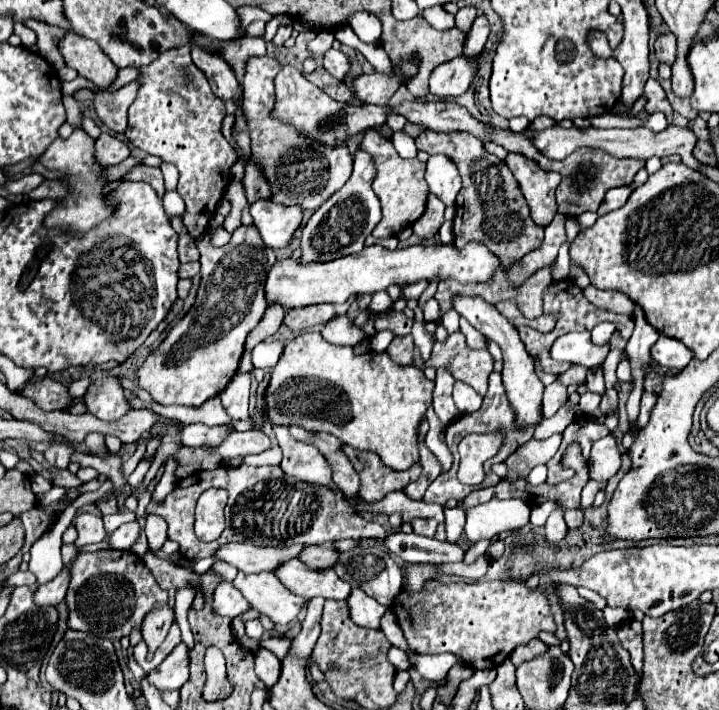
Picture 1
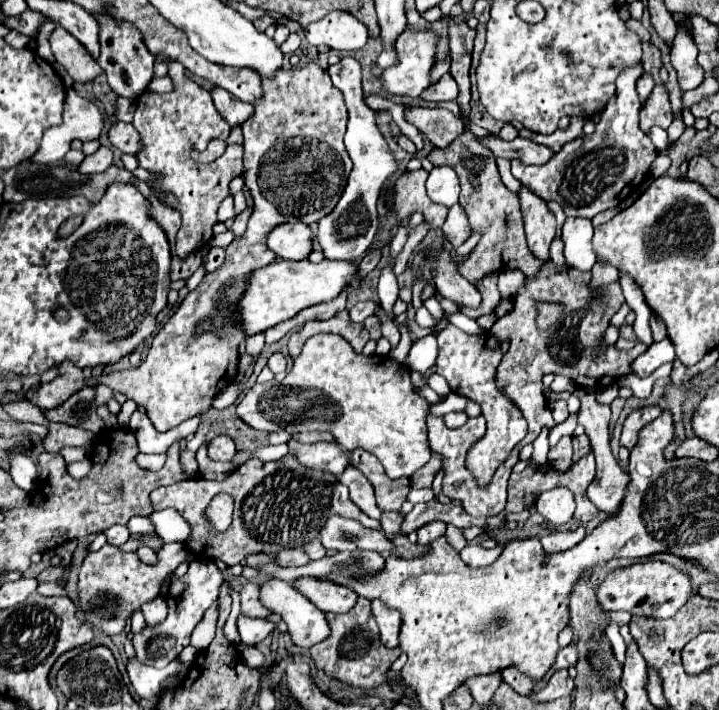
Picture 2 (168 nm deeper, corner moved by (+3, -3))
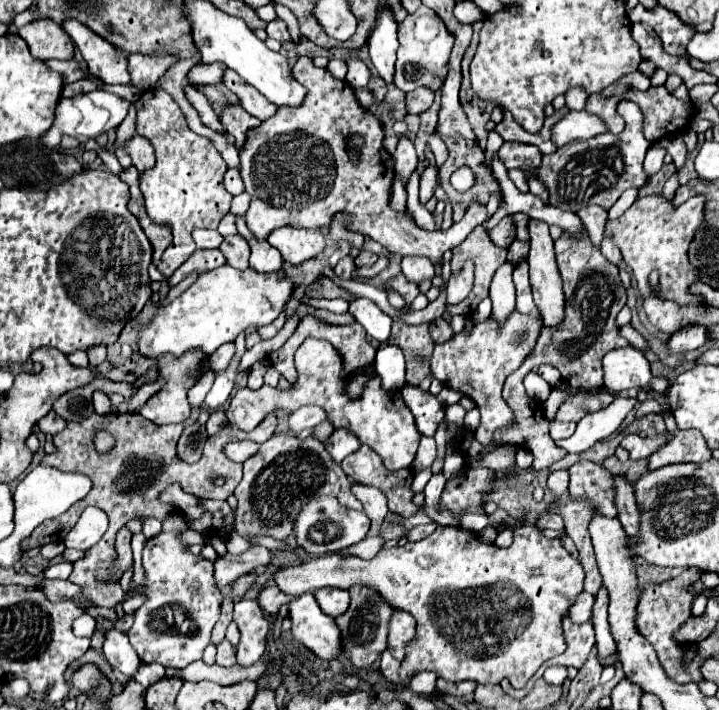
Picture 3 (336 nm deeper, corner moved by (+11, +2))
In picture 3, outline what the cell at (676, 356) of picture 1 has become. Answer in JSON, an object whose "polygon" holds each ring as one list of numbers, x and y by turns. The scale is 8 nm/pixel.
{"polygon":[[636,347,608,351,602,359,602,365,604,365,604,389,608,391,652,387,658,393,663,393,669,386,665,377,652,376,648,359]]}

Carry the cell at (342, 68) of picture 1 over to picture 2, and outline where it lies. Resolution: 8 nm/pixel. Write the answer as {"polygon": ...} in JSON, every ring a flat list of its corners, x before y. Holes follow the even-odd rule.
{"polygon":[[346,56,342,58,338,64,328,68,328,74,334,82,334,86,344,94,346,100,346,108,348,108,348,130,344,136,344,144,346,150,354,162,354,168,350,172,348,178,348,186,338,202,338,206,334,208,332,214,328,214,326,218,322,218,318,222,318,242,324,250,324,256,328,260,358,260,360,256,364,256,376,236,376,228,378,228,378,198,380,198,380,190,382,184,400,170,398,160,394,158,392,150,388,148,382,132,376,126,376,112,370,110,364,104,364,92,362,92,362,66,358,60],[352,224,356,226,356,234,342,238,340,236,340,228]]}

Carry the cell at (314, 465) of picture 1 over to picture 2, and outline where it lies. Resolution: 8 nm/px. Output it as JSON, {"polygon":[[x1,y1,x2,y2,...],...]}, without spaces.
{"polygon":[[292,440,290,452,308,468,314,470,328,470,336,476,344,472,344,468,350,462,350,452,340,448,338,442,316,442,316,444,300,444,298,440]]}

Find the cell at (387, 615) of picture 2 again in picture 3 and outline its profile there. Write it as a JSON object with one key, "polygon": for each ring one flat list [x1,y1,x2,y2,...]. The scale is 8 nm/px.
{"polygon":[[402,609,392,611,390,625,388,625,388,651,392,653,392,657,396,659,404,657,404,643,412,639,414,627,416,627,416,621,408,611,402,611]]}

